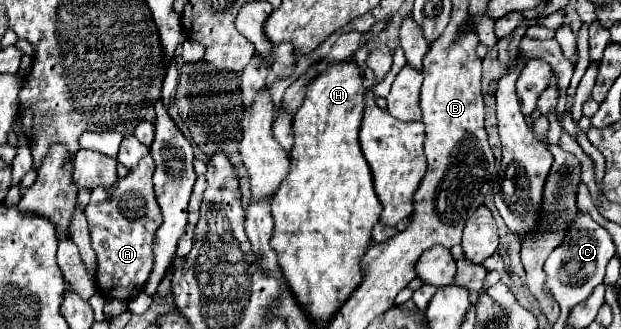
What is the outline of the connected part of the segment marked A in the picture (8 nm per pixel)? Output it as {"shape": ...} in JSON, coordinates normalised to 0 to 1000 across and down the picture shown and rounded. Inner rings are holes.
{"shape":[[[235,471],[222,489],[216,520],[209,520],[200,544],[190,544],[180,568],[148,574],[145,617],[138,623],[138,660],[148,757],[155,763],[158,787],[155,872],[167,909],[216,909],[245,830],[248,714],[261,684],[261,647],[248,593],[245,526],[248,489],[242,471]]]}

